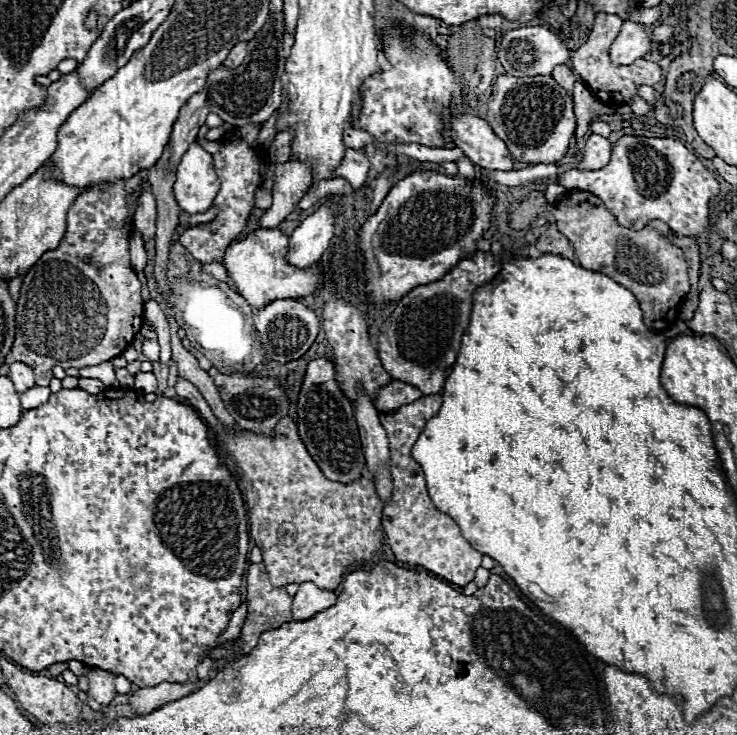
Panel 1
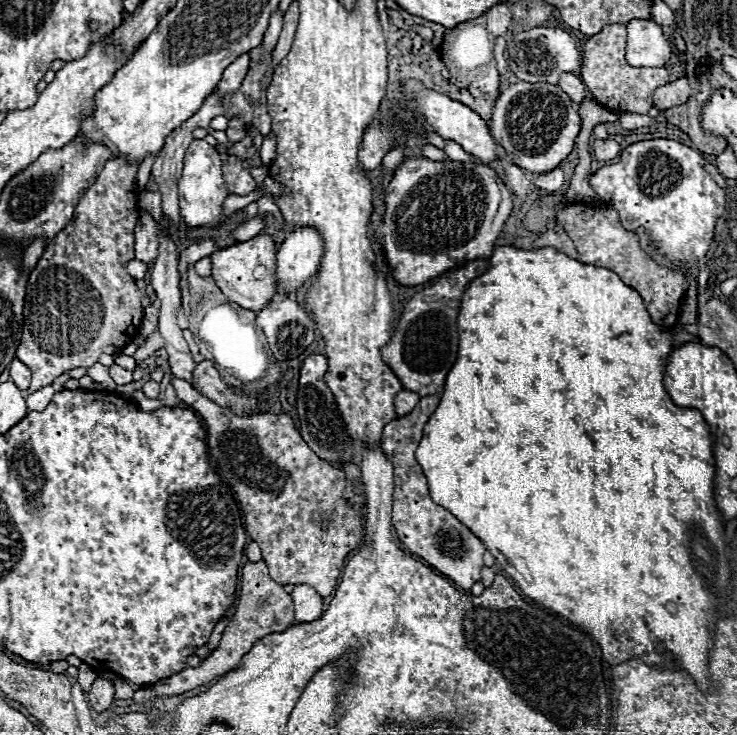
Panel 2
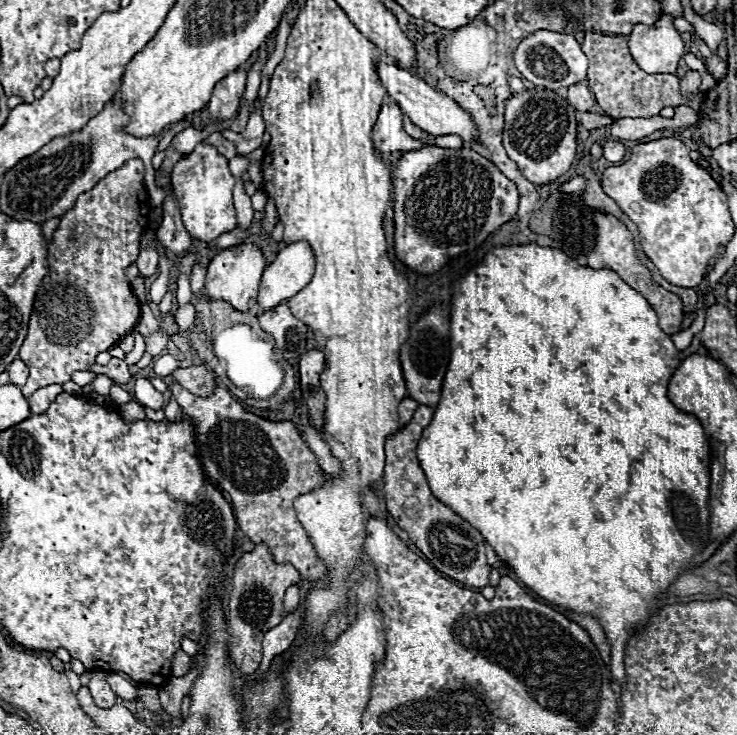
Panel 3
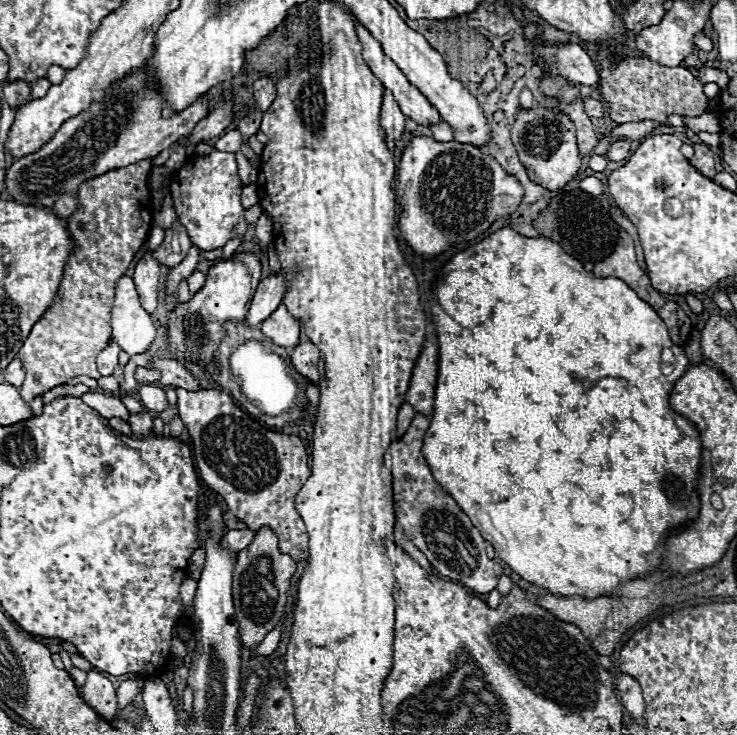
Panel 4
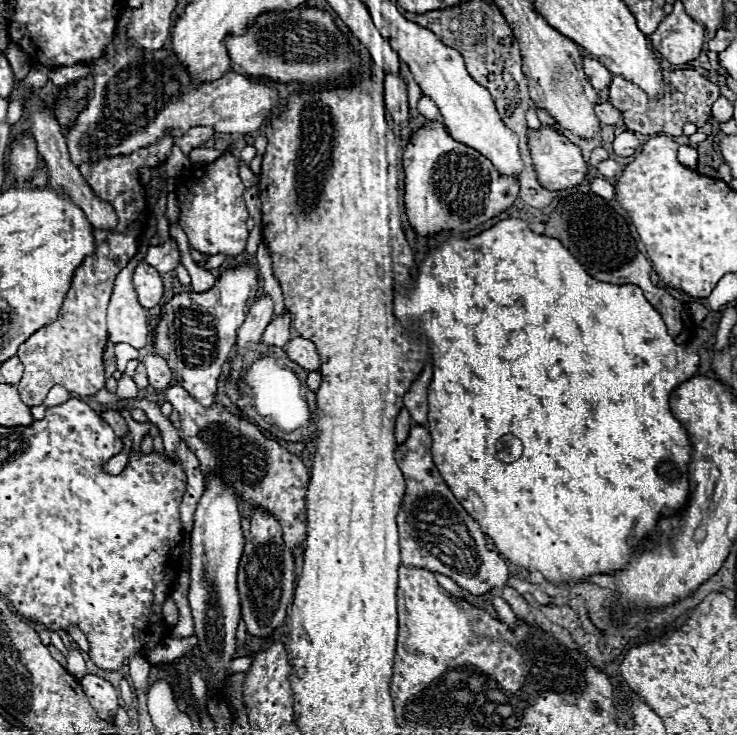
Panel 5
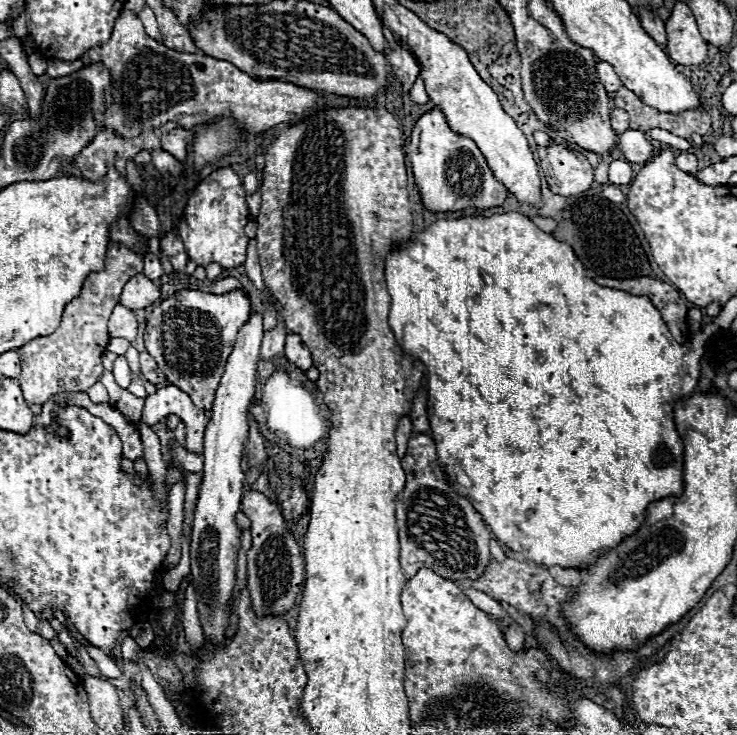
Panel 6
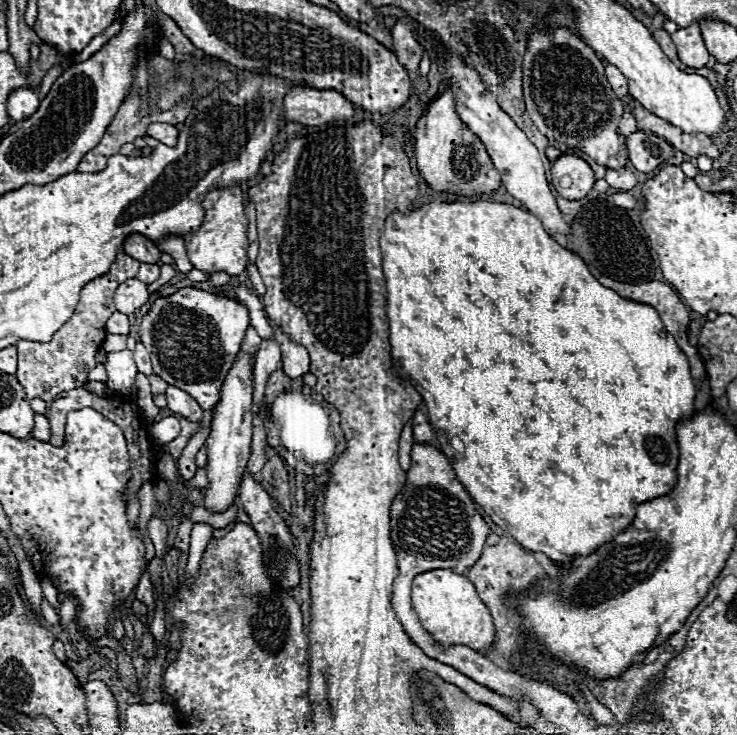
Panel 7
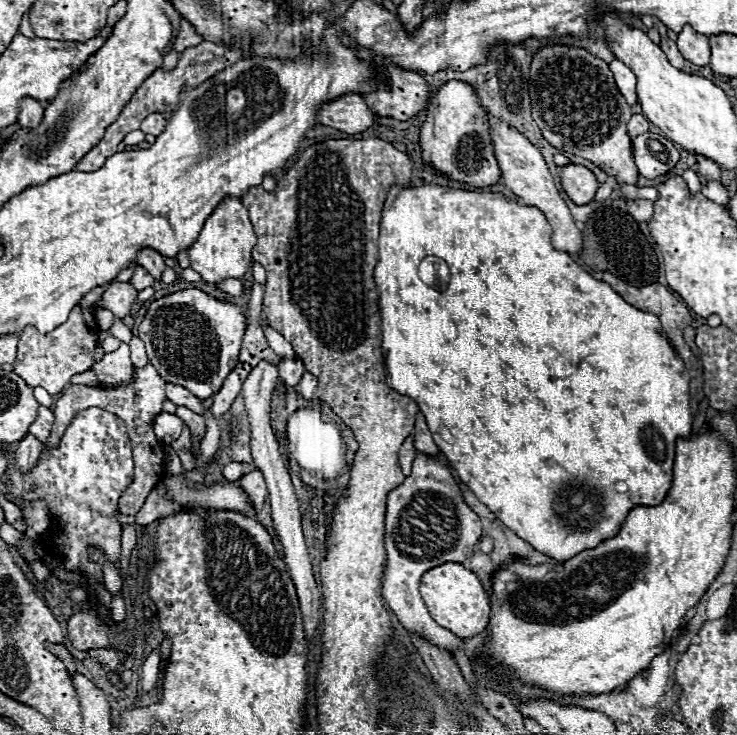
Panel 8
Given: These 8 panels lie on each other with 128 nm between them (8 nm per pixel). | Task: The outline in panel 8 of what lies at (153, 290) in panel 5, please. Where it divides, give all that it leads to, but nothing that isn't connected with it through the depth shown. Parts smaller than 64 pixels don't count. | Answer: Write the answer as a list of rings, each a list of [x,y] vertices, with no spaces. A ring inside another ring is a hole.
[[[114,282],[104,292],[102,304],[104,304],[104,308],[112,310],[116,316],[124,318],[124,316],[130,314],[136,298],[138,298],[138,290],[132,284],[128,284],[128,282]]]

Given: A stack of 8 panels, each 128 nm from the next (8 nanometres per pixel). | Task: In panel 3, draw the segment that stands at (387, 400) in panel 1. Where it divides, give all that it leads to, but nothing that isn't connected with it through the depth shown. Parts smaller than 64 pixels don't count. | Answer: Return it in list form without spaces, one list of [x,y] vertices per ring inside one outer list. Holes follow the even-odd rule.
[[[404,398],[404,400],[400,402],[398,414],[400,414],[400,424],[402,424],[402,426],[406,426],[406,424],[412,420],[412,414],[414,414],[416,408],[418,408],[418,402],[412,400],[412,398]]]

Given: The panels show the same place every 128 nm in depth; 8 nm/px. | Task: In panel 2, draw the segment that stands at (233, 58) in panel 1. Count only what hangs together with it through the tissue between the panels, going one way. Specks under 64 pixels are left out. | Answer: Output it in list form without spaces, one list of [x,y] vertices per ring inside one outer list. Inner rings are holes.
[[[244,52],[242,56],[238,56],[222,74],[222,80],[218,82],[218,90],[220,92],[234,92],[240,88],[244,76],[246,76],[246,70],[248,70],[248,64],[250,64],[250,58],[248,54]]]

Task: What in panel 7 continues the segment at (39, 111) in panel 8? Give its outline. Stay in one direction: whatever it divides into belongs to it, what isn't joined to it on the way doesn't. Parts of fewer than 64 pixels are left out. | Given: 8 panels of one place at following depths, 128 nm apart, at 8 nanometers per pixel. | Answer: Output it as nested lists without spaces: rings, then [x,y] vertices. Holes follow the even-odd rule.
[[[16,88],[10,92],[10,96],[6,100],[6,110],[8,110],[8,116],[18,122],[18,120],[30,118],[38,110],[38,104],[40,104],[40,100],[36,98],[36,94],[32,90]]]

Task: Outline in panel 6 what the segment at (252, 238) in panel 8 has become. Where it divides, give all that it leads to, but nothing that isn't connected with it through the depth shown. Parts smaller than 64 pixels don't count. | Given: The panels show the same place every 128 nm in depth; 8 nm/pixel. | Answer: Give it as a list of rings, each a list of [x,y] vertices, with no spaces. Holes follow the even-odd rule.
[[[232,166],[218,168],[216,172],[208,174],[190,194],[182,224],[178,228],[184,228],[182,242],[186,246],[186,252],[190,260],[194,260],[198,266],[208,266],[210,262],[220,264],[222,268],[230,270],[246,260],[246,246],[248,238],[244,234],[244,226],[248,224],[248,206],[244,200],[244,186]]]

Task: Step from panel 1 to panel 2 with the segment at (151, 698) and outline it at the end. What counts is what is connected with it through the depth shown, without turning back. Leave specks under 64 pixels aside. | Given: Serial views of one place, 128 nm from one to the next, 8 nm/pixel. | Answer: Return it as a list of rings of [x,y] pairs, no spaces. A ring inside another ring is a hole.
[[[246,562],[242,568],[242,594],[240,594],[240,602],[236,606],[236,612],[232,616],[232,622],[228,624],[228,628],[224,630],[224,636],[218,644],[218,648],[212,652],[210,658],[206,658],[202,662],[202,666],[198,670],[194,668],[186,668],[170,678],[162,678],[156,684],[148,686],[150,690],[154,690],[156,698],[172,698],[178,694],[184,694],[188,690],[194,690],[198,686],[204,686],[208,682],[212,682],[214,678],[226,674],[228,670],[234,670],[242,656],[248,654],[252,650],[252,646],[274,632],[282,632],[288,626],[294,624],[294,612],[292,612],[292,596],[288,592],[284,592],[282,584],[276,584],[274,580],[270,580],[268,576],[268,566],[264,562]]]

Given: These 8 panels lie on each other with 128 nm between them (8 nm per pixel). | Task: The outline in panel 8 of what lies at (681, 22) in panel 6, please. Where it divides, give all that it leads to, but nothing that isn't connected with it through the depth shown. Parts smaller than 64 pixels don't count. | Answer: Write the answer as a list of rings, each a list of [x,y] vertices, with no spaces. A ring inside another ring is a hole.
[[[690,26],[682,28],[682,32],[678,34],[678,50],[682,52],[682,56],[696,66],[708,66],[710,64],[710,46],[708,46],[708,38],[694,32]]]

